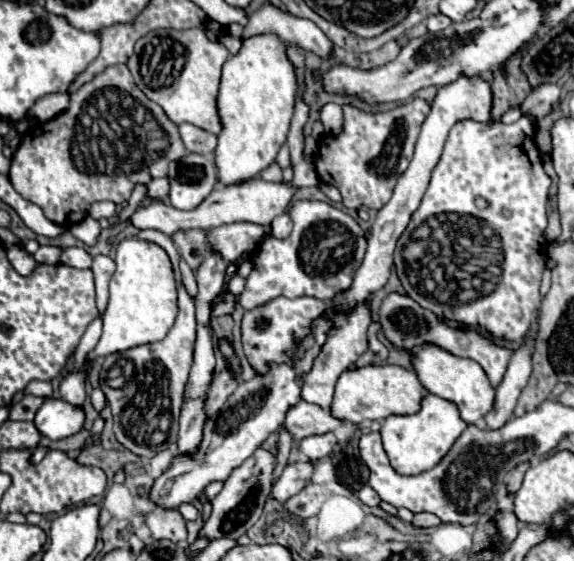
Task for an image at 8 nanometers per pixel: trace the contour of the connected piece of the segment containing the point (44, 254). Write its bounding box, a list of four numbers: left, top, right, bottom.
[34,247,60,265]

